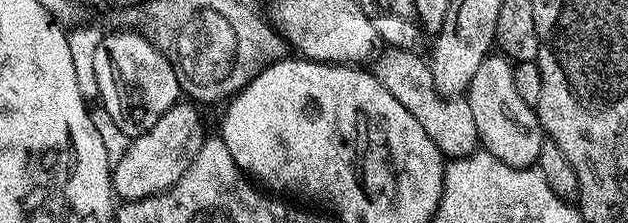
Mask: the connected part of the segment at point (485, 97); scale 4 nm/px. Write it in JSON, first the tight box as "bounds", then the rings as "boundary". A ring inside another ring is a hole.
{"bounds":[467,54,546,168],"boundary":[[[490,54],[479,66],[467,93],[472,116],[478,131],[480,147],[489,152],[499,162],[507,162],[512,168],[534,167],[539,158],[539,150],[546,142],[536,111],[515,90],[514,61],[504,54]]]}

